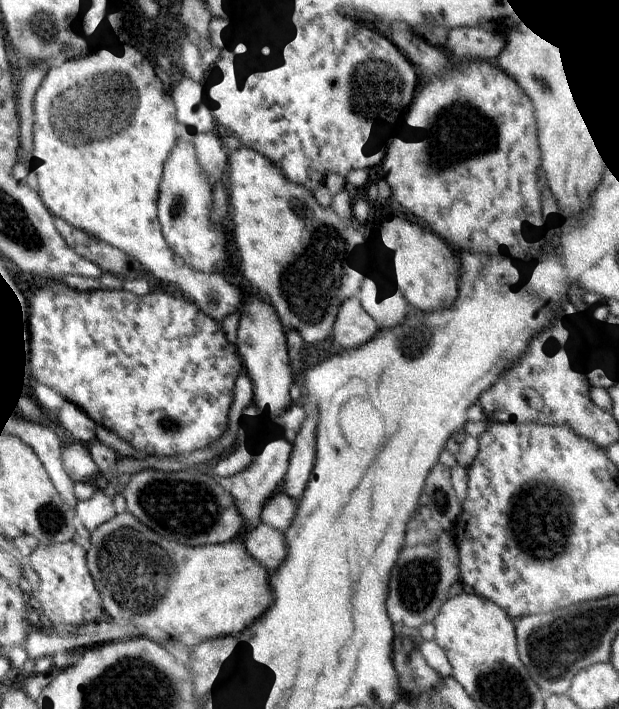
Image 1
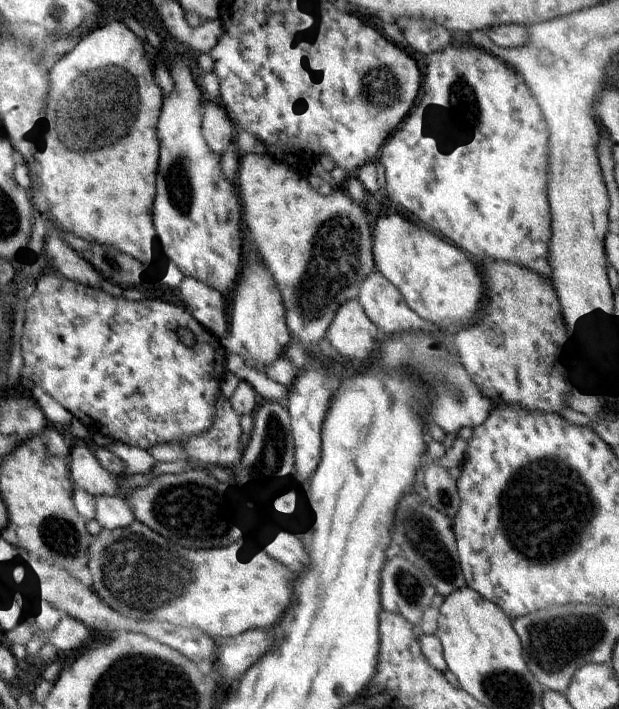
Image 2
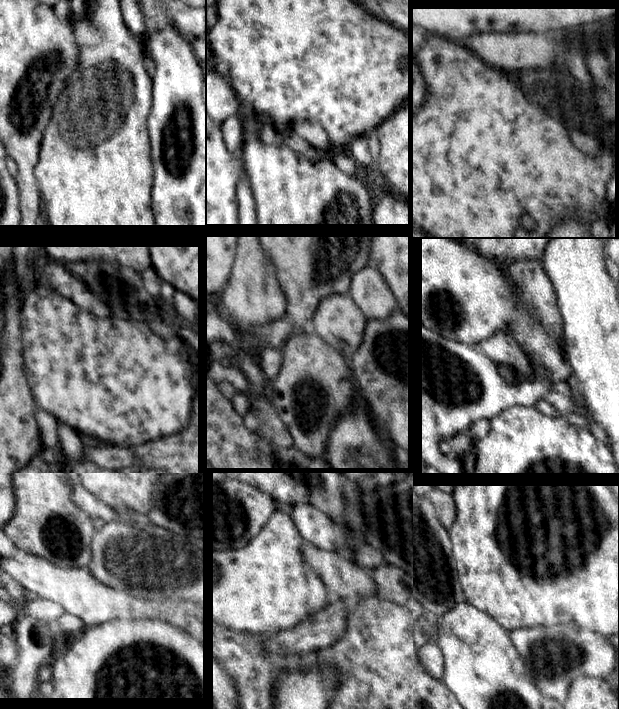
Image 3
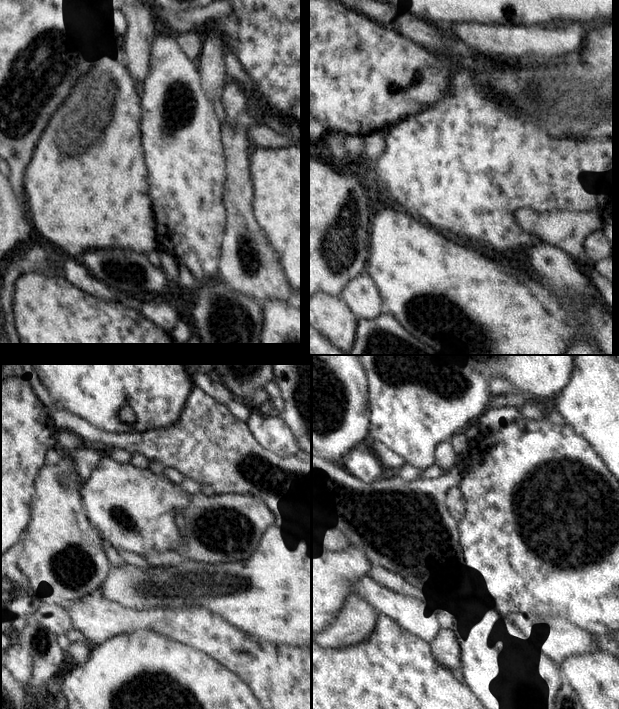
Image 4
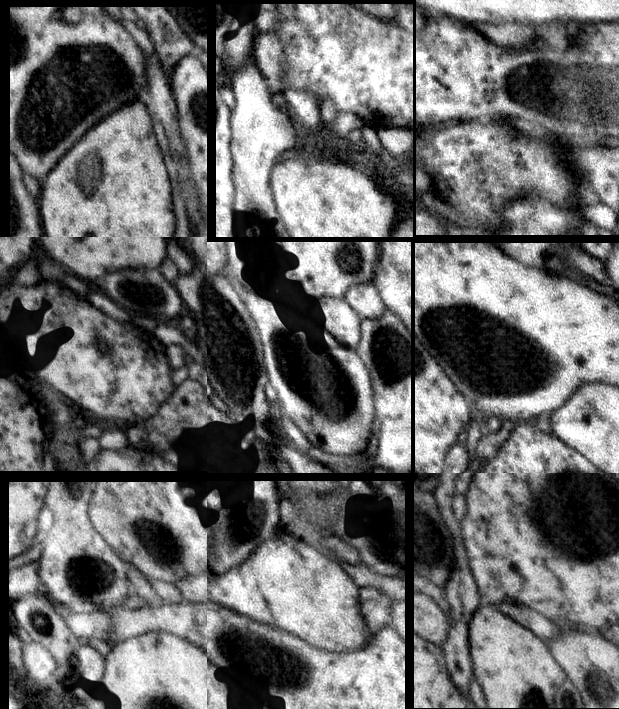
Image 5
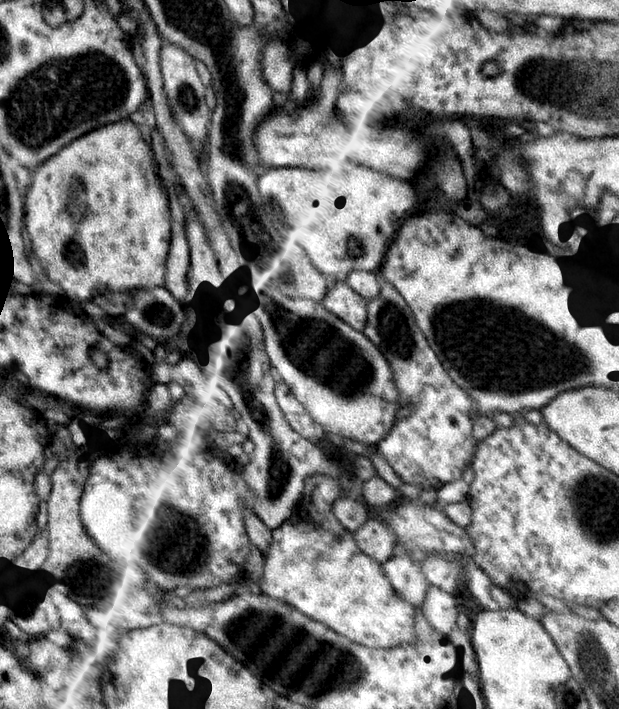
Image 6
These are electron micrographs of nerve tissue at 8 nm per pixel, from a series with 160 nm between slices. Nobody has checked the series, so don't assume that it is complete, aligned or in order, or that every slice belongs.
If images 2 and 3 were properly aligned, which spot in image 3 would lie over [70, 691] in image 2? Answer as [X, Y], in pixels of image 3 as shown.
[66, 680]

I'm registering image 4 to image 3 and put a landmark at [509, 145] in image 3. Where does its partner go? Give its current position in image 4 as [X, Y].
[506, 135]

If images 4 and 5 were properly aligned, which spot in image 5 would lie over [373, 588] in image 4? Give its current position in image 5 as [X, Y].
[362, 595]

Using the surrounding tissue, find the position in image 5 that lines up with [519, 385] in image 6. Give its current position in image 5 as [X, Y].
[518, 397]

